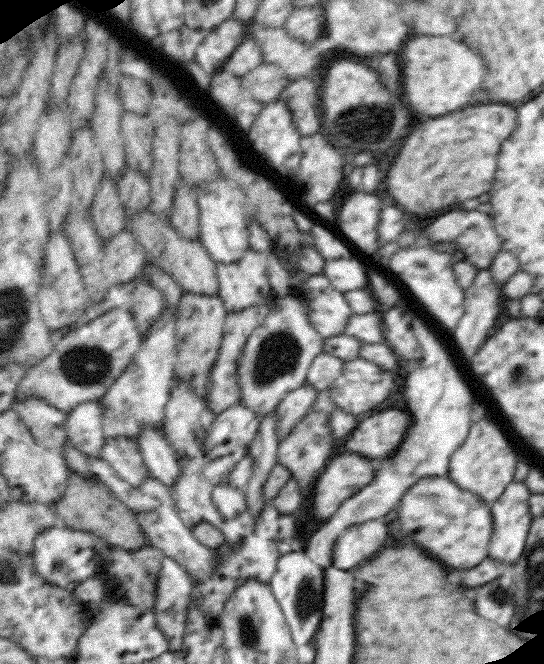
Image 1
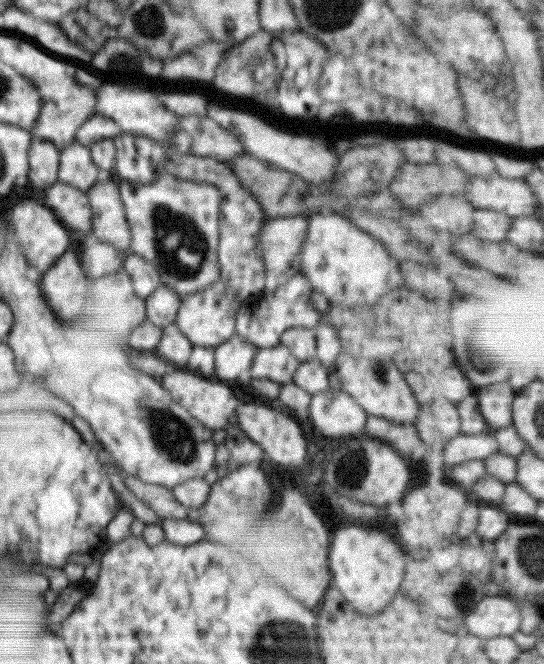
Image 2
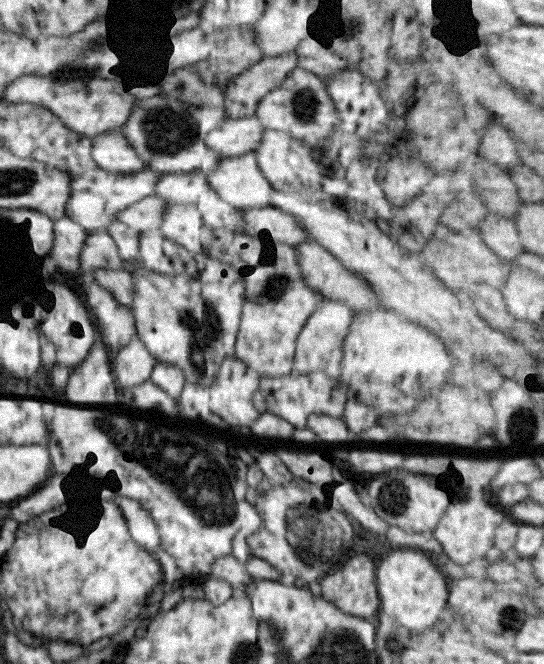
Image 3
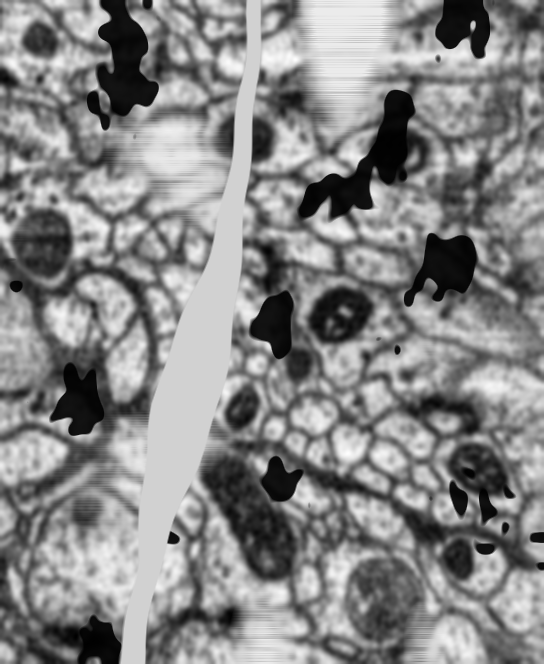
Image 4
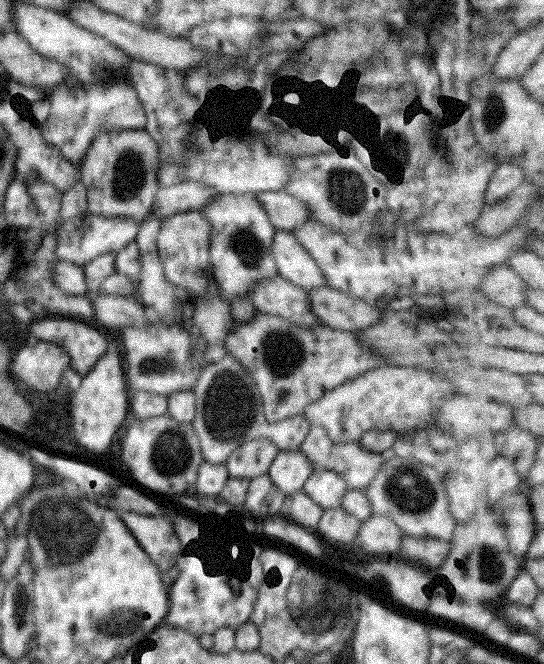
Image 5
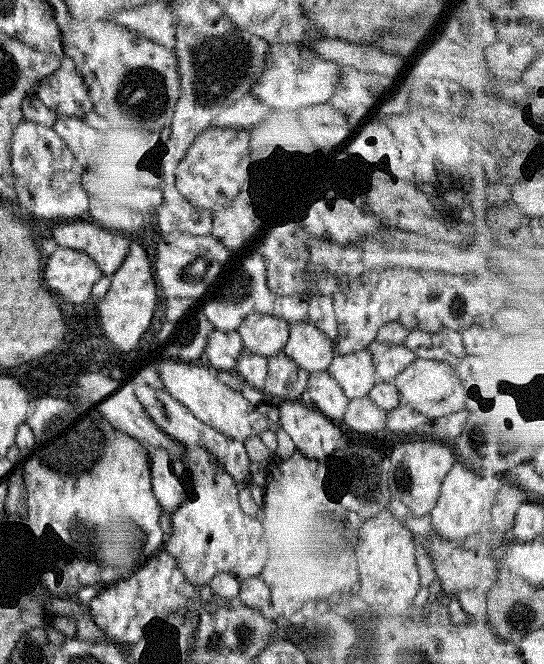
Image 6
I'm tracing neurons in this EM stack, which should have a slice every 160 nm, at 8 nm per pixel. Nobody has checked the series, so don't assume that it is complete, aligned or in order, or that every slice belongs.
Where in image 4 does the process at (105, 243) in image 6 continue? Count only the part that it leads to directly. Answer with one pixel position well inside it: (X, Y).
(115, 306)

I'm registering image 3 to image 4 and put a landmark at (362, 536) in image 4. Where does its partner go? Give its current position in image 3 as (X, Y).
(290, 474)

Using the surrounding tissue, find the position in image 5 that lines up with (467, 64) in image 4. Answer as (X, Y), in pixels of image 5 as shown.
(378, 85)

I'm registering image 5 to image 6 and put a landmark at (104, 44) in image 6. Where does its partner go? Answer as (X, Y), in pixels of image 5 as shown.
(95, 126)

